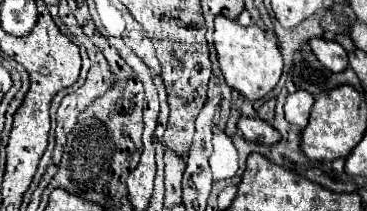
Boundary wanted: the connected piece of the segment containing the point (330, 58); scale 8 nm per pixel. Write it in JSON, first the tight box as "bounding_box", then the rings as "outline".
{"bounding_box":[310,38,348,72],"outline":[[[312,38],[310,48],[316,54],[316,58],[334,72],[342,72],[348,68],[348,52],[336,42],[326,38]]]}

